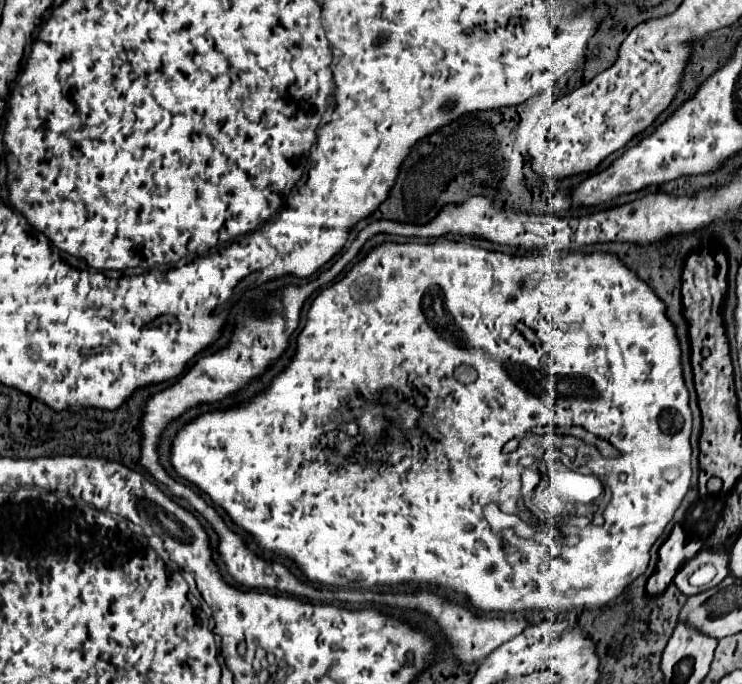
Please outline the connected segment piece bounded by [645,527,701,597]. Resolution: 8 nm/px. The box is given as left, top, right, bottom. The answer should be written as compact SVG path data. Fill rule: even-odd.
M675 527L673 533L669 535L669 539L659 549L657 571L649 577L649 581L645 585L647 597L661 595L669 587L673 577L679 573L679 569L689 559L693 559L699 553L699 549L701 549L699 541L687 541L683 529Z

